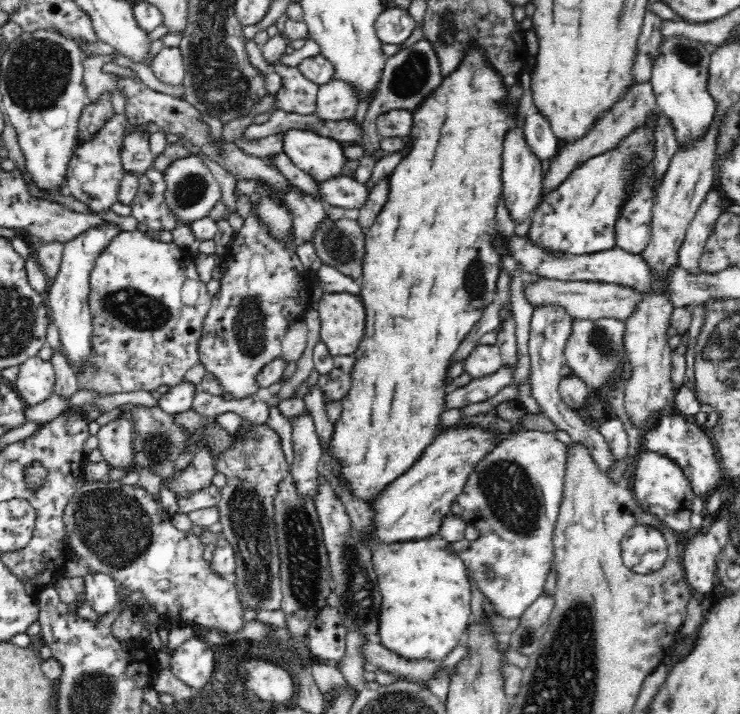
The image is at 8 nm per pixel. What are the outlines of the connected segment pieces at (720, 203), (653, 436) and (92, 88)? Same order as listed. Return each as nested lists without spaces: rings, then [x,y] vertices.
[[[714,187],[710,188],[687,226],[685,241],[680,249],[682,268],[694,274],[701,271],[696,267],[696,260],[703,253],[707,238],[714,230],[718,217],[724,212],[724,198],[721,192]]]
[[[664,414],[654,422],[654,426],[646,428],[646,432],[642,434],[640,446],[643,449],[655,450],[666,456],[671,456],[684,469],[692,488],[694,488],[694,493],[704,495],[707,491],[715,488],[722,473],[724,473],[723,469],[720,468],[720,461],[716,457],[712,441],[709,434],[704,434],[704,430],[698,424],[688,422],[684,415]]]
[[[98,54],[94,58],[86,58],[85,71],[83,72],[83,81],[86,87],[86,95],[88,95],[88,104],[95,105],[101,101],[102,95],[106,90],[112,90],[114,84],[110,81],[110,77],[102,71],[104,64],[113,62],[115,56]]]

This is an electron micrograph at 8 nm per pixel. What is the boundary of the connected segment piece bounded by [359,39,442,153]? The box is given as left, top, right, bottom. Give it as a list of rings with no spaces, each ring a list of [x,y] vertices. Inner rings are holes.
[[[422,39],[408,48],[400,50],[394,56],[387,57],[381,79],[378,82],[377,95],[365,116],[363,125],[367,129],[359,144],[369,153],[375,149],[380,149],[378,137],[374,136],[376,116],[388,108],[410,108],[415,111],[435,90],[438,90],[441,84],[442,77],[440,77],[438,57],[432,51],[432,47],[428,45],[428,41]]]

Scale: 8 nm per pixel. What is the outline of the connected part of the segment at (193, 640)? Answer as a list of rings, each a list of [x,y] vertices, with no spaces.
[[[192,636],[171,653],[167,668],[184,684],[196,690],[202,689],[210,682],[216,670],[213,646],[206,640]]]

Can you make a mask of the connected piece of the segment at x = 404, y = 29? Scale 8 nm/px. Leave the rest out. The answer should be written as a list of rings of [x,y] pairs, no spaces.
[[[401,6],[387,7],[376,18],[376,37],[382,44],[399,45],[406,42],[416,30],[416,22],[410,12]]]

